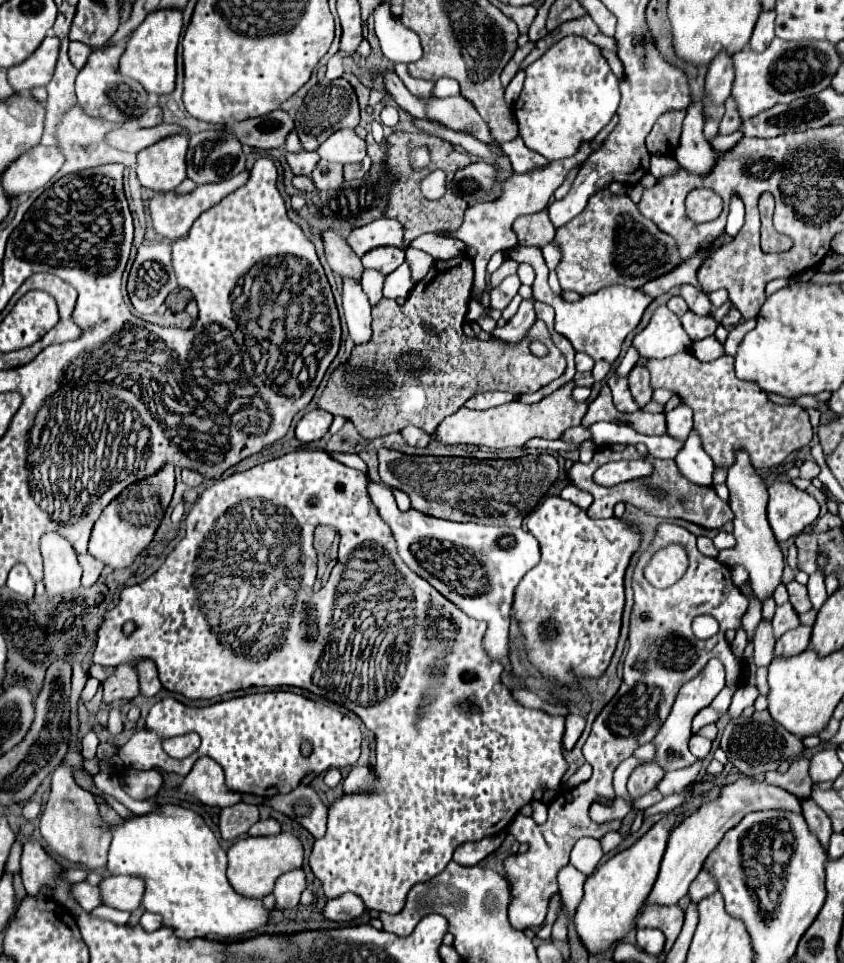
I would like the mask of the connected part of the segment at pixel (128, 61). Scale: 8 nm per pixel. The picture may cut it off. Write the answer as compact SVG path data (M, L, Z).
M159 9L149 13L145 21L131 33L125 53L121 57L119 71L135 81L139 81L147 93L169 95L175 89L175 51L183 29L181 9Z

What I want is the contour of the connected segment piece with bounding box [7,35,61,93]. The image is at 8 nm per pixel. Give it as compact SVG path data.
M47 35L31 57L27 57L23 63L7 71L11 87L17 93L31 91L35 87L45 87L51 81L53 71L55 71L55 63L59 57L59 45L61 41L55 35Z

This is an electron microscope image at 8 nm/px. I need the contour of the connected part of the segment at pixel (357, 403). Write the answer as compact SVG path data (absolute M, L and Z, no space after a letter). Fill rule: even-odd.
M459 255L449 261L435 261L429 275L415 285L403 305L383 297L373 307L371 341L355 345L349 361L331 373L317 407L349 419L365 439L385 437L407 425L417 425L433 433L465 399L481 391L535 393L561 377L565 371L565 357L553 345L547 325L539 319L519 343L507 345L465 337L461 327L471 299L471 287L473 263L467 255ZM423 321L437 329L437 337L421 327ZM531 339L541 339L549 355L543 359L531 355Z

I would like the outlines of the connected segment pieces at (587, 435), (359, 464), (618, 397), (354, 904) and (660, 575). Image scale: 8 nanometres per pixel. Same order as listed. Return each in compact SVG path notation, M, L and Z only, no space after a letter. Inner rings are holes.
M573 427L573 429L567 429L565 431L565 435L563 435L563 441L569 441L569 443L583 443L583 441L589 441L589 439L593 439L593 435L591 435L591 431L589 429L585 429L585 427Z
M329 453L335 461L347 465L347 467L353 467L353 469L359 469L363 473L367 473L367 465L357 457L357 455L351 455L351 453Z
M609 373L607 385L611 387L613 403L621 413L633 413L639 409L639 405L635 403L635 399L627 387L627 377L617 377L617 373Z
M345 893L343 897L329 899L323 915L329 921L353 921L365 913L365 903L355 893Z
M667 545L659 549L644 569L644 576L655 588L664 589L679 581L689 565L683 545Z

